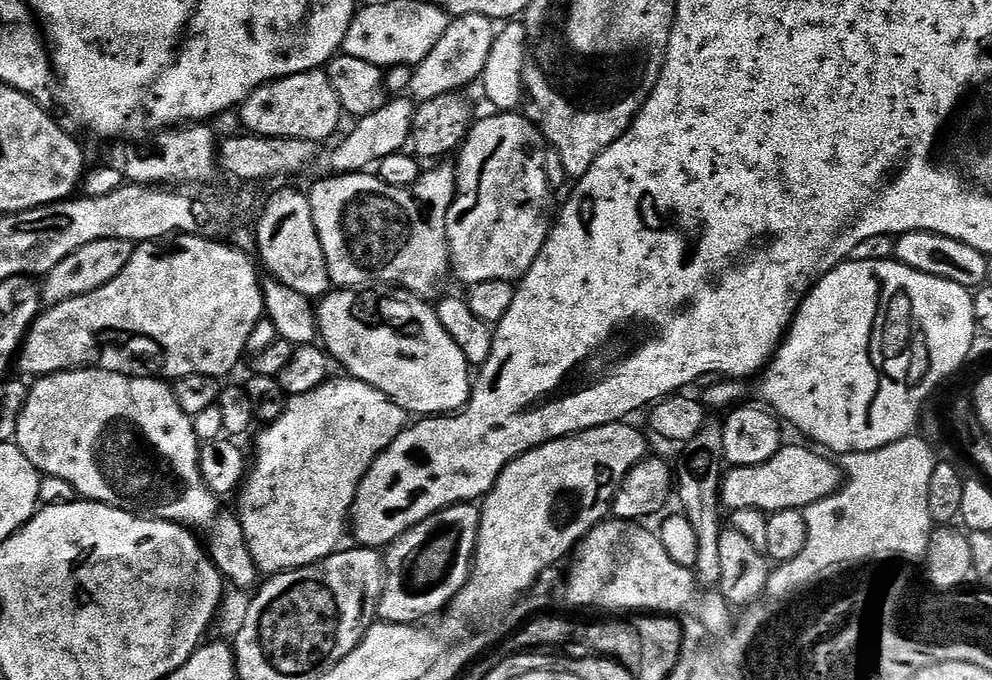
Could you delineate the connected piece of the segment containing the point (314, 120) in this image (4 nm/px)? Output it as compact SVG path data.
M327 71L299 72L271 80L261 88L253 88L239 105L240 123L249 133L257 136L281 136L303 140L331 141L340 124L342 109L338 96L328 81Z

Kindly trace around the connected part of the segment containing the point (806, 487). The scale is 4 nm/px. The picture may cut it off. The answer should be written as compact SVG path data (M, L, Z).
M791 444L781 448L778 454L774 454L774 458L770 458L770 462L762 466L732 468L723 477L720 486L719 499L723 507L728 507L728 510L758 510L765 514L782 510L808 510L813 504L822 502L838 492L842 474L837 465L835 468L827 460L827 455L811 447L808 449L800 444Z

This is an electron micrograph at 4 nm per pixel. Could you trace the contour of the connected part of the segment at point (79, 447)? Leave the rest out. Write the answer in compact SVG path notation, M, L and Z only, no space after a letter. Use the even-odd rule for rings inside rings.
M69 368L62 372L51 372L48 376L41 376L28 389L28 397L22 406L22 414L18 418L18 430L14 441L16 447L26 454L26 458L34 465L37 472L45 477L53 476L56 480L61 480L64 484L69 484L76 491L77 497L93 500L99 504L109 504L115 508L121 508L127 512L132 512L136 516L149 516L152 520L165 520L175 524L183 524L184 527L195 530L202 534L206 541L206 547L212 561L224 577L236 588L255 589L258 584L258 569L250 550L246 546L246 538L242 534L239 515L235 511L223 512L220 509L221 501L204 484L204 479L200 473L200 445L202 443L196 437L196 431L192 425L192 417L185 414L175 400L173 389L169 387L163 379L153 378L151 375L143 376L123 376L117 372L107 372L101 368Z

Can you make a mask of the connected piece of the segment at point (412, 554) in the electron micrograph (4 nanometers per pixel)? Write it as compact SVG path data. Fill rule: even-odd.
M475 503L452 504L388 545L382 556L379 619L385 624L419 625L427 616L445 611L472 574L479 529L480 509Z

